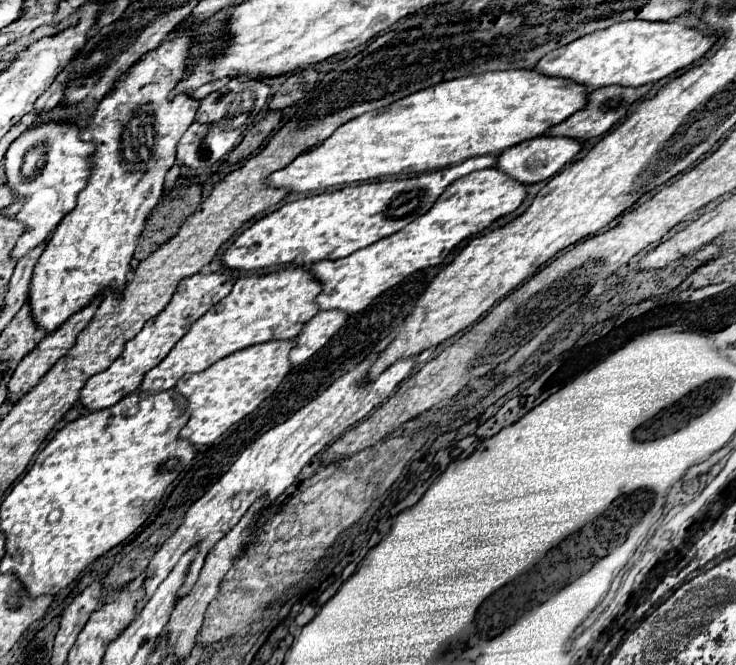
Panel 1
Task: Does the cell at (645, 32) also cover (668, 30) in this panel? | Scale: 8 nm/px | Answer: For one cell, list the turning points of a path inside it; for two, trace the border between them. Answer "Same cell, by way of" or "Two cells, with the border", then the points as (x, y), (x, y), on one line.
Same cell, by way of (657, 28)

